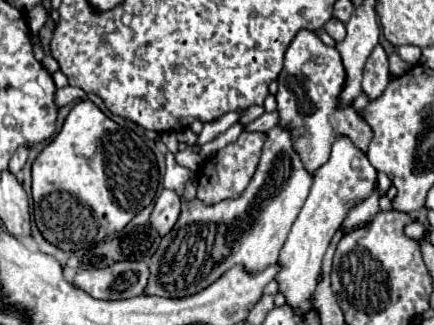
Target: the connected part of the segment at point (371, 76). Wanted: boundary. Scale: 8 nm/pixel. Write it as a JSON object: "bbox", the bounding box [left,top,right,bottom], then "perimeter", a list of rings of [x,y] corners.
{"bbox":[363,45,389,101],"perimeter":[[[377,45],[367,59],[365,73],[363,73],[363,91],[369,97],[369,101],[375,101],[383,95],[385,87],[389,83],[389,61],[381,45]]]}

